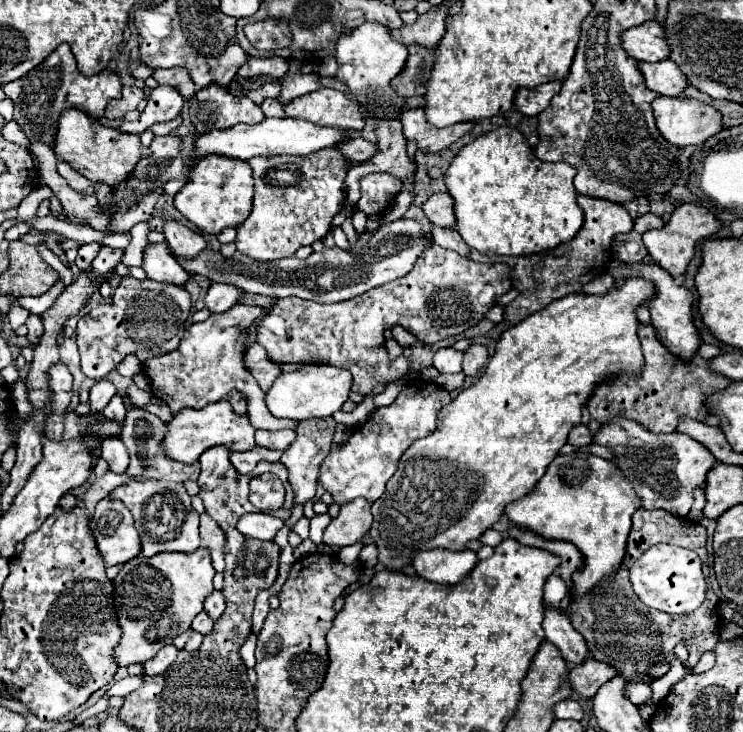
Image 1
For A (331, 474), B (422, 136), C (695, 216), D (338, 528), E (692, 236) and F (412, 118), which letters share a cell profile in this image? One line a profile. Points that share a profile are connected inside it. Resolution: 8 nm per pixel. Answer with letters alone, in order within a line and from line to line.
A
B F
C E
D

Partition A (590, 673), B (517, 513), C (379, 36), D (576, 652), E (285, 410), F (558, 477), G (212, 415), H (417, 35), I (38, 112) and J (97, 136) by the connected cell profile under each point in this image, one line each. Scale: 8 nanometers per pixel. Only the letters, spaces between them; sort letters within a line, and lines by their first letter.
A
B F
C
D
E
G
H
I
J

